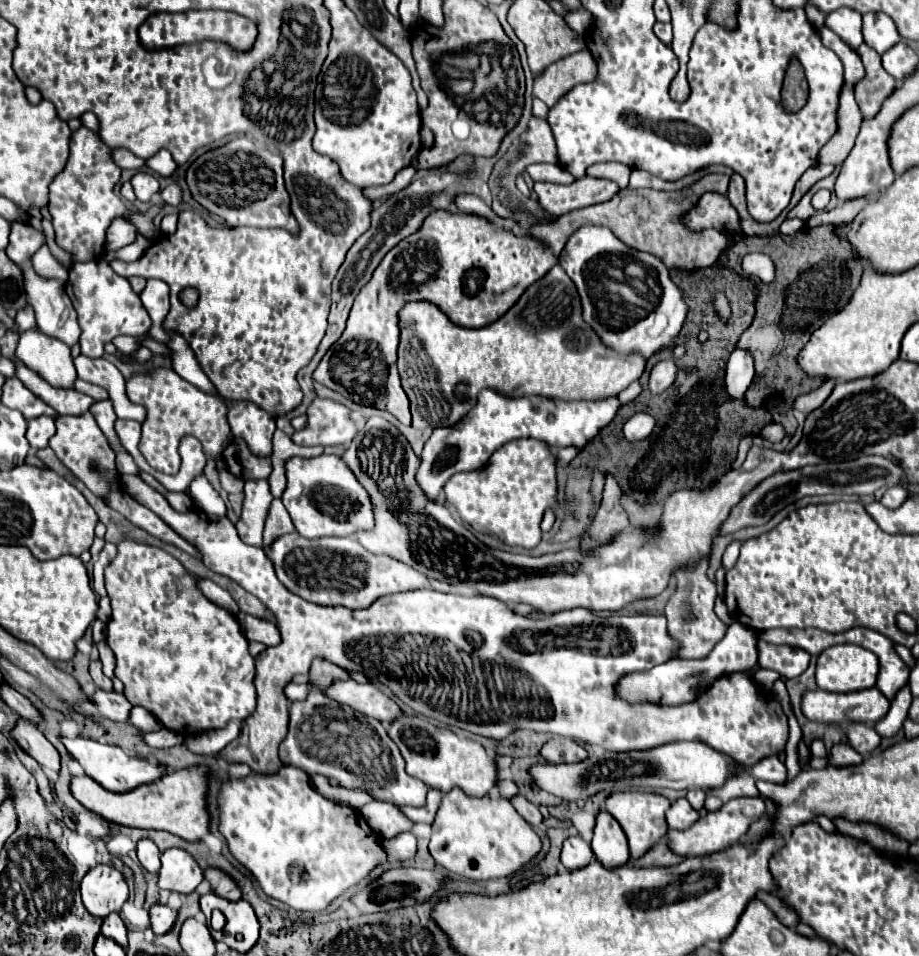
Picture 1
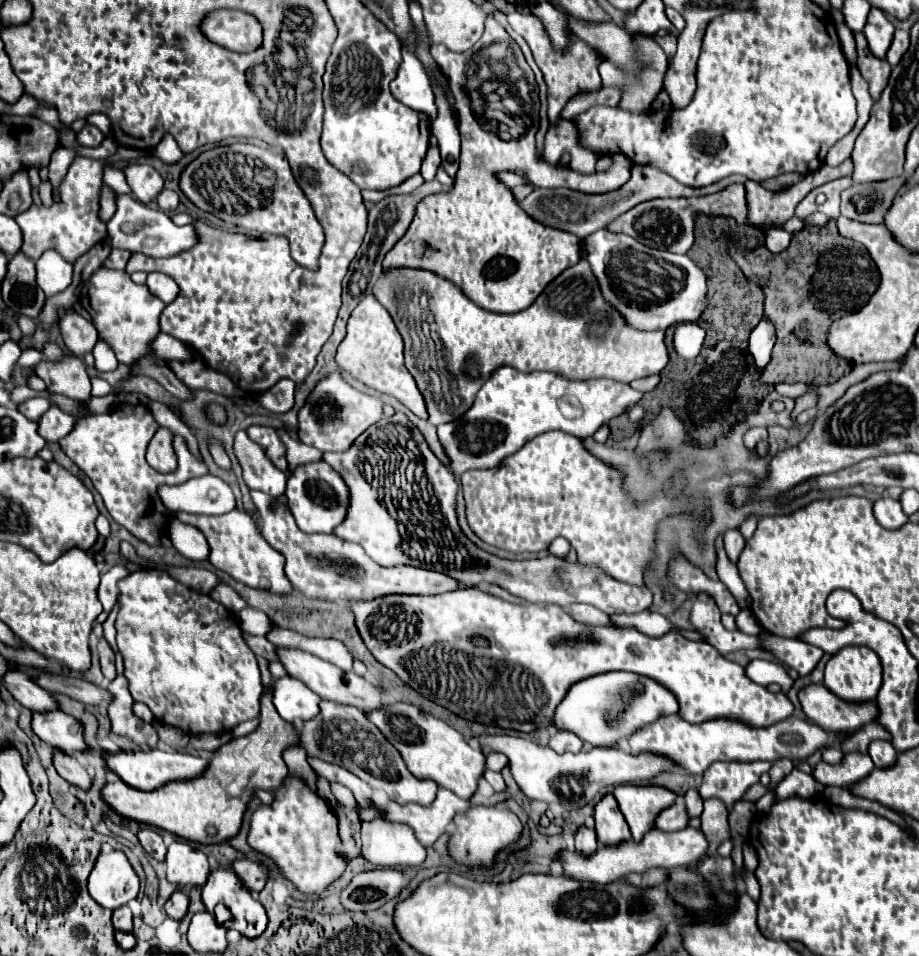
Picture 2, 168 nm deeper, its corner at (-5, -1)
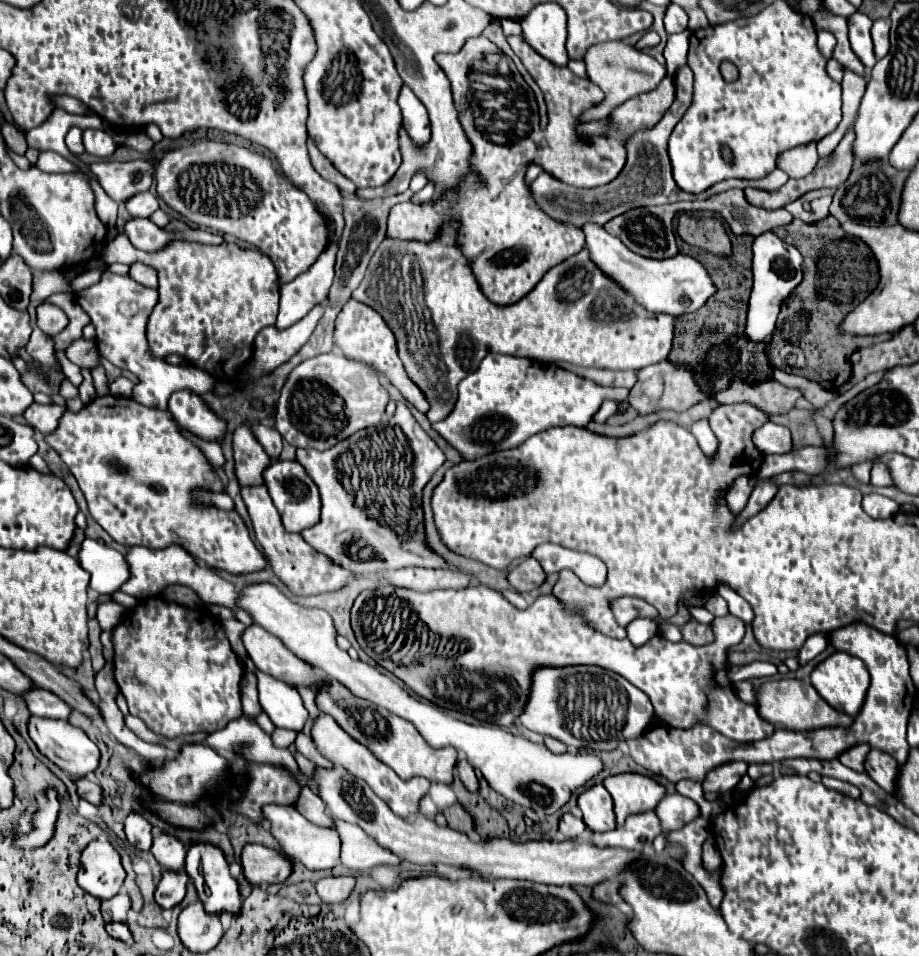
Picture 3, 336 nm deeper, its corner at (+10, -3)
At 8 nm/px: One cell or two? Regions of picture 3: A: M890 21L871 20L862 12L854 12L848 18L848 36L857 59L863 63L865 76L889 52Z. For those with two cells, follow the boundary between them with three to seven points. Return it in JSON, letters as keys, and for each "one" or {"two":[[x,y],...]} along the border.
{"A":{"two":[[872,20],[870,36],[873,52],[877,60]]}}

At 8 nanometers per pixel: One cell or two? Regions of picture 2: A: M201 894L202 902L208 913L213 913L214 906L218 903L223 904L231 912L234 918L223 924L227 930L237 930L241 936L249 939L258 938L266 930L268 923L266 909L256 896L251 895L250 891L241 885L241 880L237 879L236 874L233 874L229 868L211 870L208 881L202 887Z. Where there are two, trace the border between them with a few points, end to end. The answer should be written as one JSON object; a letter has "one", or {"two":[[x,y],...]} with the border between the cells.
{"A":"one"}

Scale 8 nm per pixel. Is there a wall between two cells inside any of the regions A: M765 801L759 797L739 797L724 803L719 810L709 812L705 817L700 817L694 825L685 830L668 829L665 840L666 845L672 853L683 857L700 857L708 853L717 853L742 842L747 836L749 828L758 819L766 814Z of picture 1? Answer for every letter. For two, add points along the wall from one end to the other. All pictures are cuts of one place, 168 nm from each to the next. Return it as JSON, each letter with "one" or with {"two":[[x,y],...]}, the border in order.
{"A":"one"}

